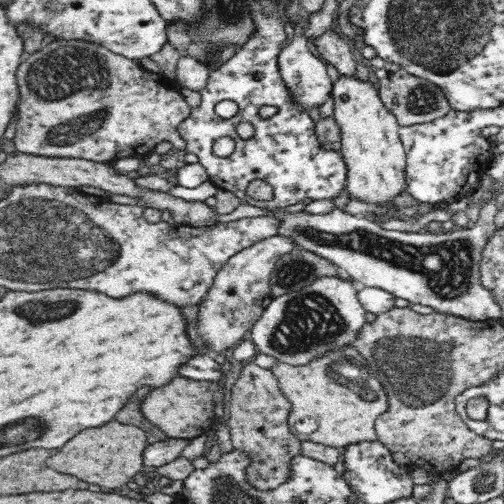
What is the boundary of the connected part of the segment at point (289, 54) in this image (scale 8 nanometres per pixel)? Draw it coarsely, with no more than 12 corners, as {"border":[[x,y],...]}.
{"border":[[321,8],[293,27],[277,56],[289,104],[309,113],[330,98],[326,63],[310,52],[304,35]]}

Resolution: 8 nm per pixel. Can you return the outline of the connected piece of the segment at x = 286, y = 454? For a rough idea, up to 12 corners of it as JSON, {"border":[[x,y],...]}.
{"border":[[243,363],[230,390],[234,449],[250,453],[250,484],[290,476],[299,438],[270,369]]}

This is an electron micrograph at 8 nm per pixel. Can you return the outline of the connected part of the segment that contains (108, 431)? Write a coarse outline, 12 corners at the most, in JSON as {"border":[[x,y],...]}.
{"border":[[110,420],[46,464],[104,488],[142,470],[148,437]]}

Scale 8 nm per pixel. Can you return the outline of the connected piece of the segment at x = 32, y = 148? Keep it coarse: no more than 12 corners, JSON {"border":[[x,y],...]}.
{"border":[[79,40],[16,68],[20,152],[188,148],[177,82]]}

